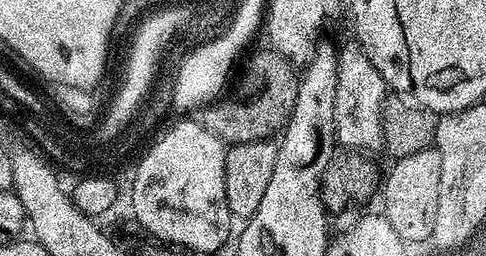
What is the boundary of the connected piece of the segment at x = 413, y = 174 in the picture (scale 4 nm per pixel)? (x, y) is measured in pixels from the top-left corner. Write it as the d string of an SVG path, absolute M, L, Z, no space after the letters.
M434 146L427 147L421 152L401 157L391 163L391 172L386 172L381 183L381 196L383 195L383 214L390 225L407 239L423 239L433 233L433 217L437 217L437 189L441 185L441 157Z

